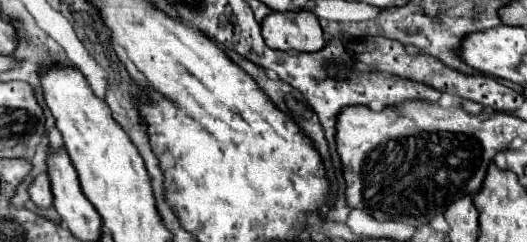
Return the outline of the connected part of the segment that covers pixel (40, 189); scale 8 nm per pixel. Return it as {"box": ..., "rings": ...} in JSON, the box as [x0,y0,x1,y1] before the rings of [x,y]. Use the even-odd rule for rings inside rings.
{"box":[30,175,54,209],"rings":[[[38,175],[38,177],[34,179],[34,183],[30,185],[30,199],[32,199],[40,209],[52,207],[54,195],[52,195],[52,189],[50,189],[50,179],[48,179],[48,175]]]}

